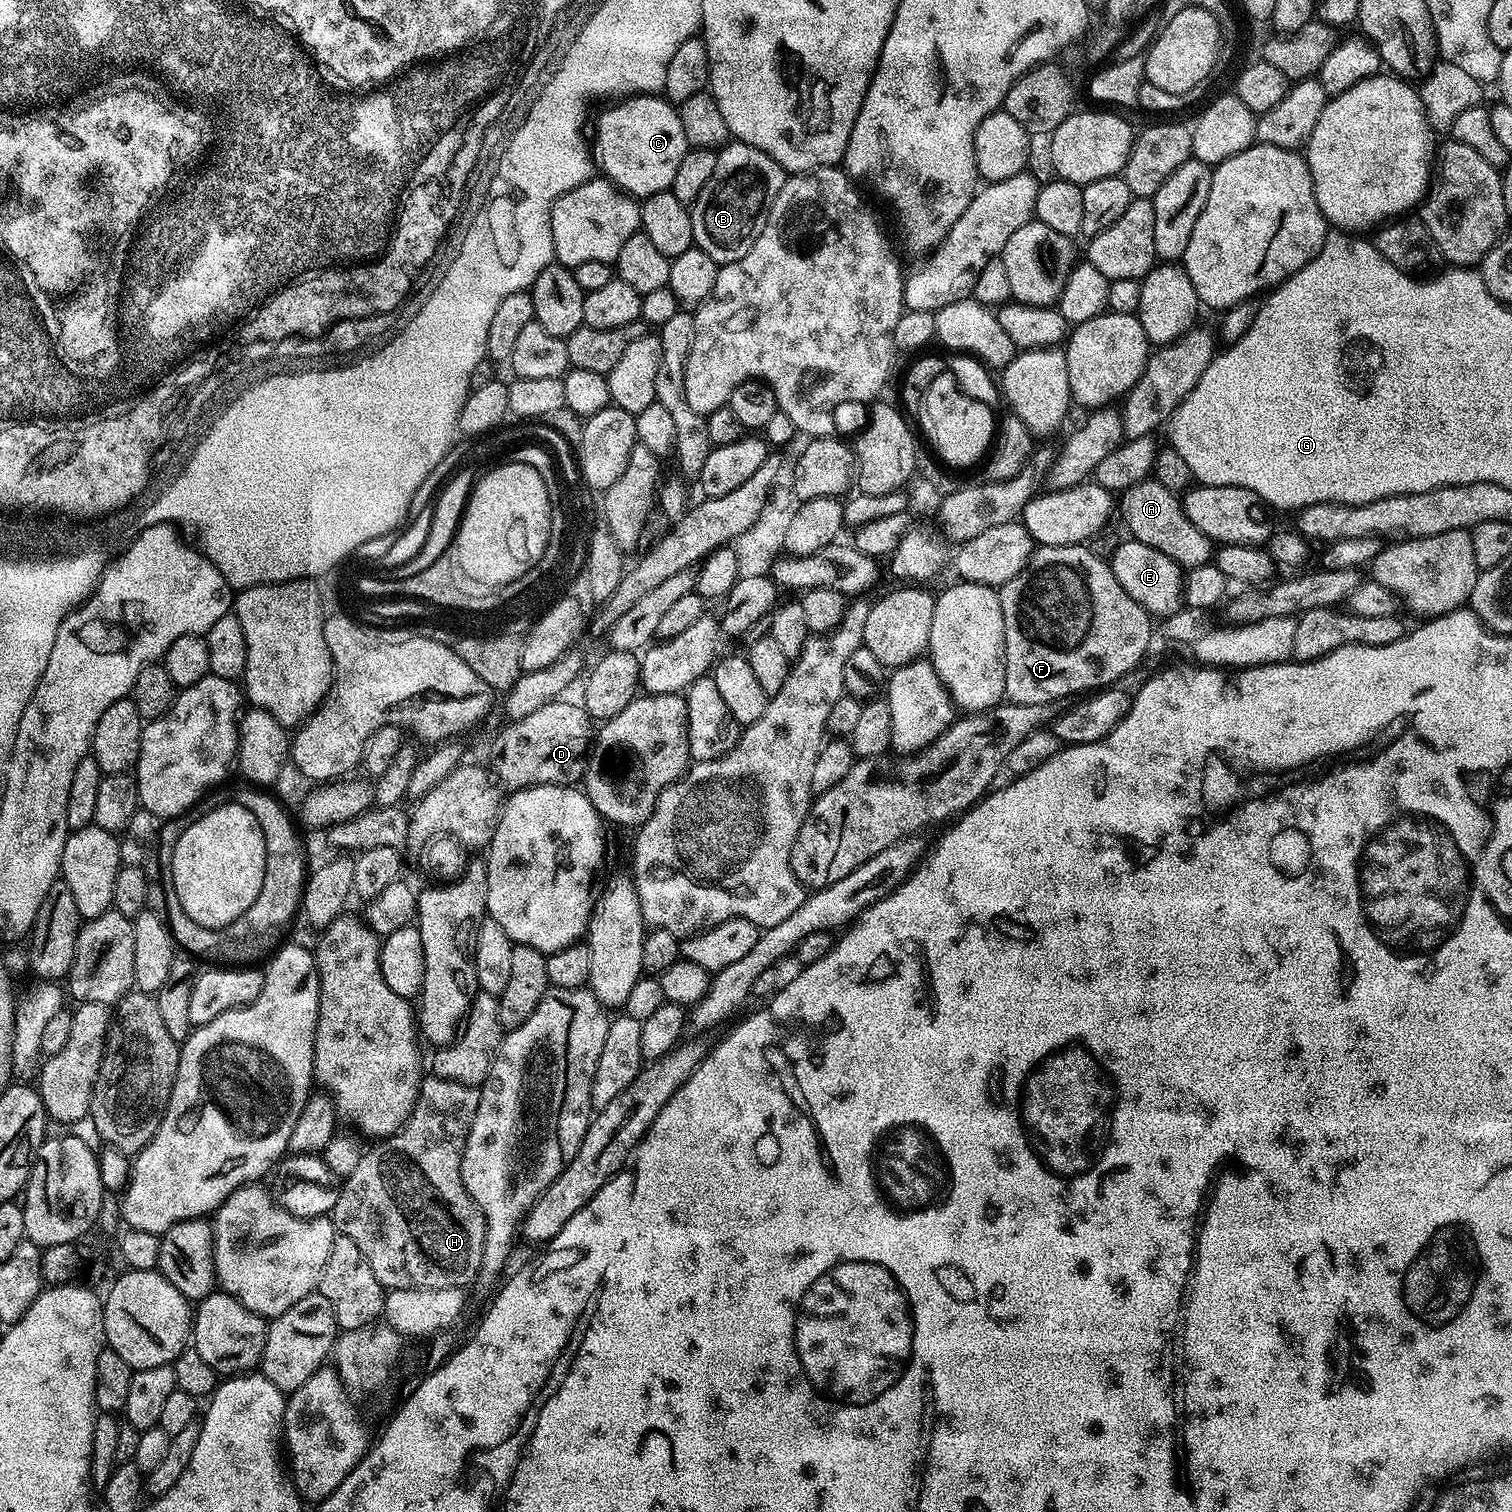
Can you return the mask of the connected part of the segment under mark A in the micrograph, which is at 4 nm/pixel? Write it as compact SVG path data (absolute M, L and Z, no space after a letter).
M1155 479L1135 483L1122 492L1118 498L1119 512L1131 539L1166 554L1181 568L1197 568L1211 561L1214 552L1211 540L1186 518L1181 499Z

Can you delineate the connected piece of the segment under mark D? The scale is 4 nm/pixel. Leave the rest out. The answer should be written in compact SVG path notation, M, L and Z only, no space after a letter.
M564 698L553 700L541 712L509 723L505 732L493 738L486 768L501 789L514 793L536 784L572 786L583 781L594 744L594 724L579 703L567 704L566 701Z

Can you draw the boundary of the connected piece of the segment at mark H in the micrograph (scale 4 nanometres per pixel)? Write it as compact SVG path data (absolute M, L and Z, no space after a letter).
M425 1075L419 1083L416 1101L405 1124L392 1136L377 1139L373 1143L376 1144L373 1148L365 1147L358 1158L358 1166L354 1168L349 1176L343 1177L341 1184L344 1185L339 1185L336 1201L330 1213L332 1225L336 1228L339 1235L350 1238L350 1242L354 1242L354 1246L358 1246L358 1250L362 1250L362 1258L366 1258L366 1262L370 1262L370 1270L374 1270L374 1278L378 1278L378 1282L386 1290L416 1289L418 1291L434 1291L445 1290L451 1287L467 1289L472 1281L475 1280L477 1273L485 1265L484 1239L486 1238L486 1222L484 1221L482 1210L476 1205L474 1198L470 1198L470 1194L462 1182L464 1147L468 1141L470 1126L474 1122L474 1114L478 1110L479 1101L479 1087L471 1088L462 1082L454 1082L441 1076Z

